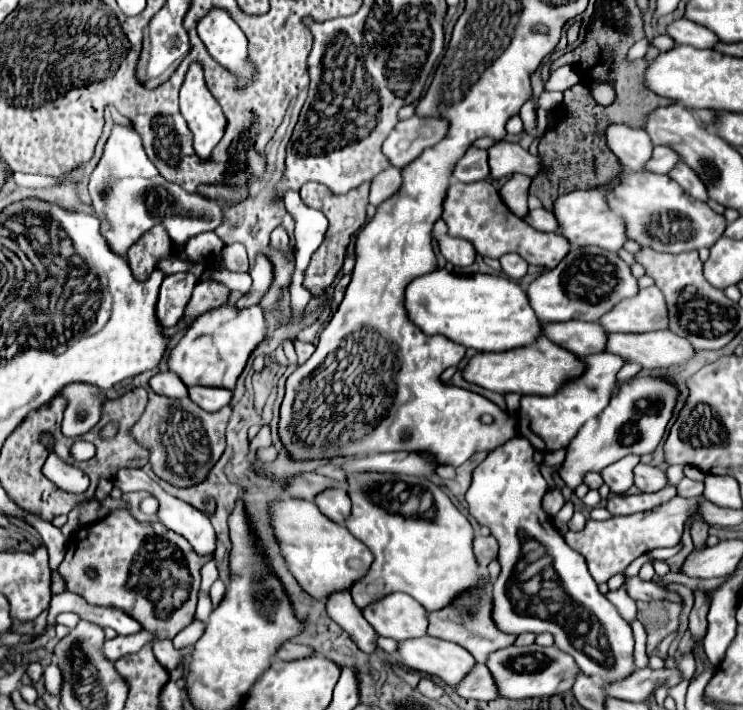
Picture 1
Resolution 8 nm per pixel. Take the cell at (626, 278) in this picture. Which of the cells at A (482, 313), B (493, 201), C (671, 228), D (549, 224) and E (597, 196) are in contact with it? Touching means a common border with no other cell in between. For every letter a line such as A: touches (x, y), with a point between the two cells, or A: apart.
A: touches (532, 308)
B: touches (560, 260)
C: apart
D: apart
E: touches (596, 245)

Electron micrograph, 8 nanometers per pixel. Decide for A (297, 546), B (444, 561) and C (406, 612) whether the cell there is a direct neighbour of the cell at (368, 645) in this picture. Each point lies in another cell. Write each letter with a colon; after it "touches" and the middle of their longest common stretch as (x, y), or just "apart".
A: touches (336, 593)
B: touches (354, 602)
C: touches (370, 623)

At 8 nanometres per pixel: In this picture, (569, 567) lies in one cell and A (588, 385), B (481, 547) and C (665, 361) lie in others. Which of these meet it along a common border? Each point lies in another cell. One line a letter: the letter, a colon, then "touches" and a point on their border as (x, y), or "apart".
A: touches (528, 441)
B: touches (498, 545)
C: apart

